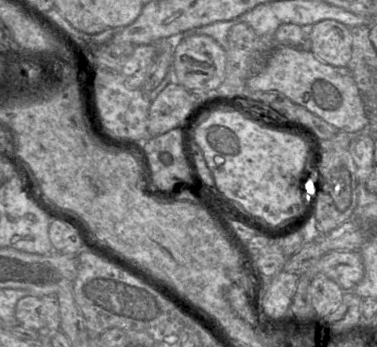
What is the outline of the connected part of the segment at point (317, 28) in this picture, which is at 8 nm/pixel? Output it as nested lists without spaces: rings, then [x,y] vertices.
[[[333,19],[321,20],[310,28],[311,52],[322,62],[347,67],[352,55],[350,28]]]

